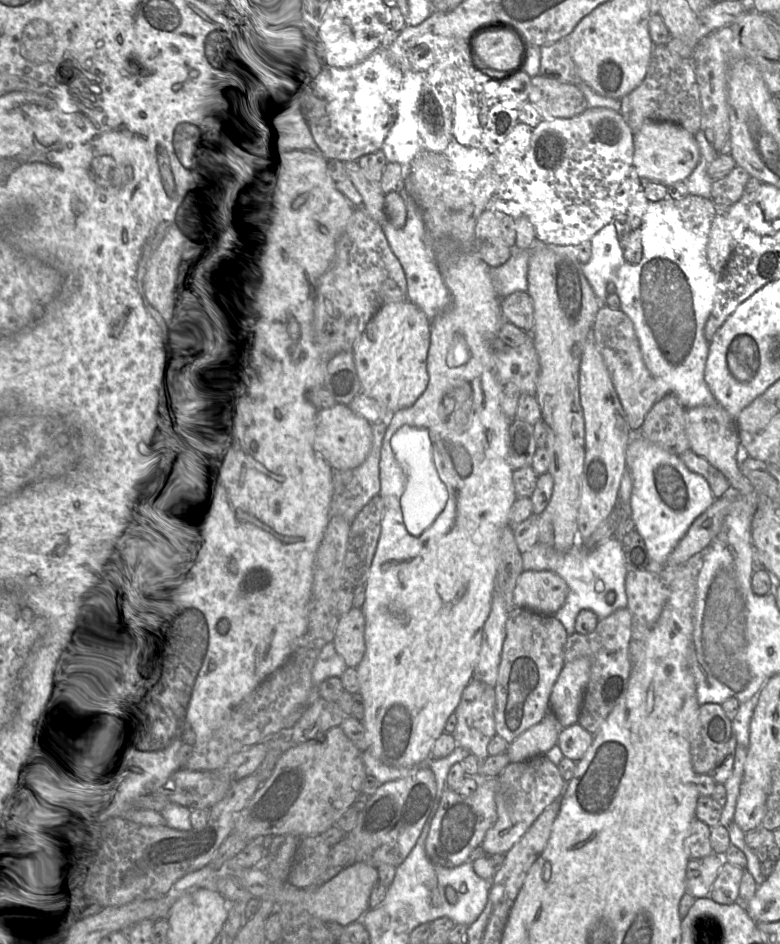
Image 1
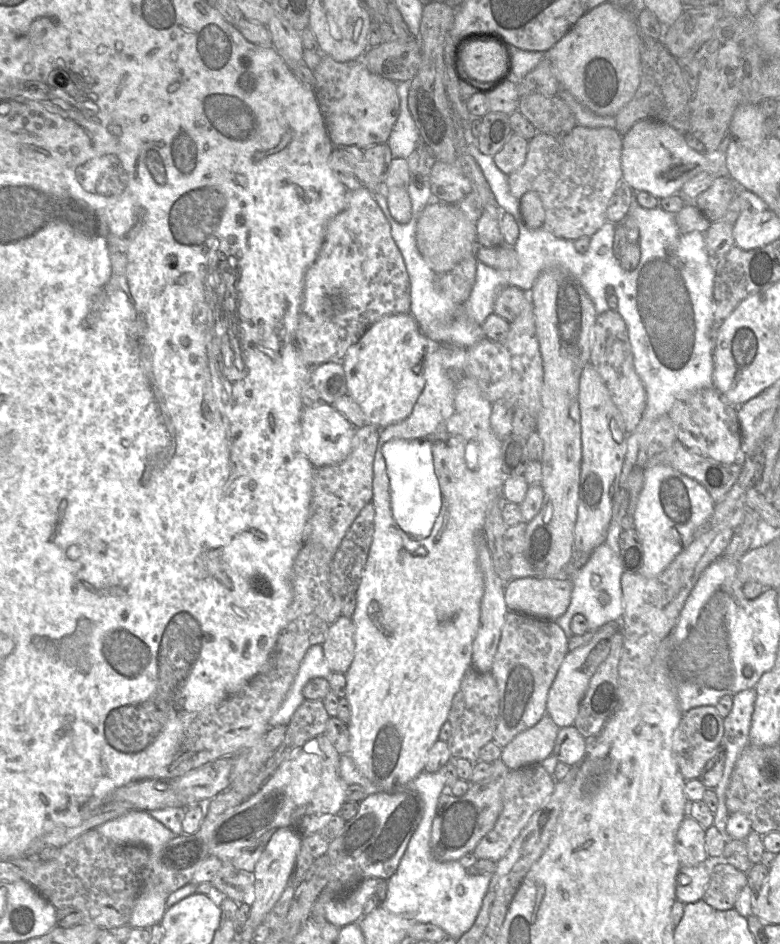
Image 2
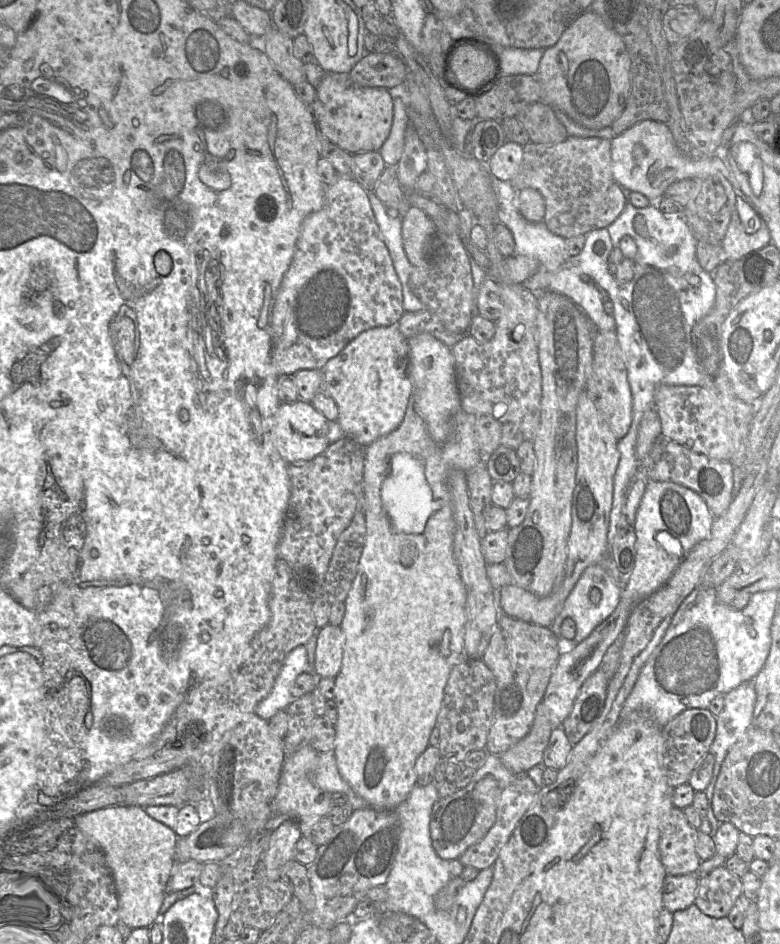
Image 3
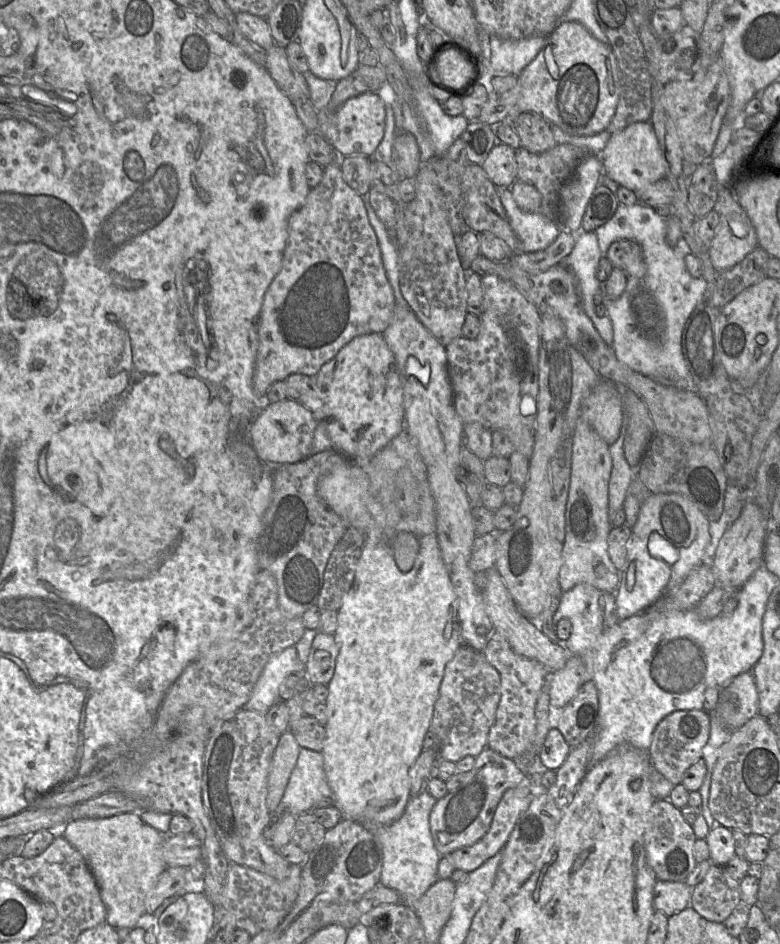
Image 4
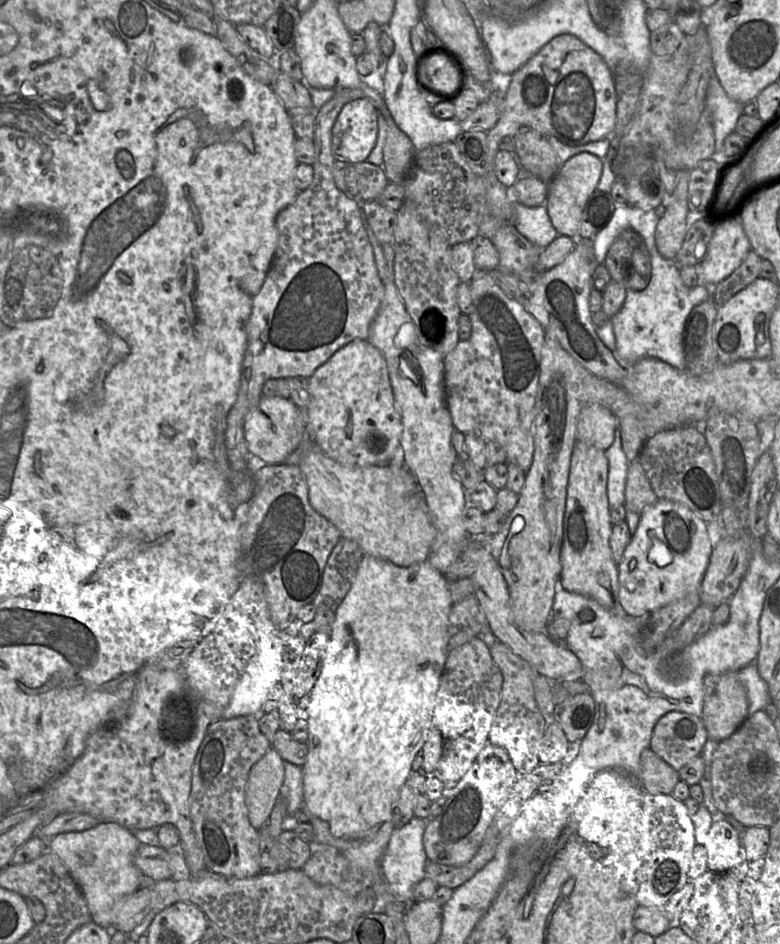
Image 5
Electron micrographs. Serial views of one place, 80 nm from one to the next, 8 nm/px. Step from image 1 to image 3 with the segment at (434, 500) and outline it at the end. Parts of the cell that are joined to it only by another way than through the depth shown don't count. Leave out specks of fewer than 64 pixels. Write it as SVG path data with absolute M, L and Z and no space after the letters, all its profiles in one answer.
M408 453L394 454L389 461L389 472L381 488L383 507L396 531L420 534L432 512L432 491L424 475L422 461Z

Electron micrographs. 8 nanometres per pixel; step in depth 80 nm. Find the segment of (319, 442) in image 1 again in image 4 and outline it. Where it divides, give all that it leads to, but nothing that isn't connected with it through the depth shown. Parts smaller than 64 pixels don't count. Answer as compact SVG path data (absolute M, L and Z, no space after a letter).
M295 399L270 402L252 420L248 438L256 454L264 462L272 466L290 464L310 456L318 423L314 414Z

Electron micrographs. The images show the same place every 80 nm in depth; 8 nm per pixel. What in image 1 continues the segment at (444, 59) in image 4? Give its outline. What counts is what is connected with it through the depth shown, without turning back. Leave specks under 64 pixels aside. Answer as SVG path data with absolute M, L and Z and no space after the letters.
M498 31L481 35L468 45L469 67L488 77L499 78L515 67L521 55L521 43L507 31Z

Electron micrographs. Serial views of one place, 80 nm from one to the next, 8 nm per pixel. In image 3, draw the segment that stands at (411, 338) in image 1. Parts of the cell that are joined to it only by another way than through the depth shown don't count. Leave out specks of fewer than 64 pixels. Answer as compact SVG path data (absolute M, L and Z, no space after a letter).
M396 325L370 328L351 340L344 349L330 359L320 370L322 372L322 392L330 396L337 405L337 423L344 432L363 446L392 432L402 422L408 401L413 397L413 384L409 375L408 338Z

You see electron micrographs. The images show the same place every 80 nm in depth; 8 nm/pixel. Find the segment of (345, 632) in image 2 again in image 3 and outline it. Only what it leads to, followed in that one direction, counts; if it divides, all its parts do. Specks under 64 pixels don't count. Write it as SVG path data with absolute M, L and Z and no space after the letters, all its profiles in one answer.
M327 624L317 631L313 673L320 678L335 678L342 665L345 636L339 626Z

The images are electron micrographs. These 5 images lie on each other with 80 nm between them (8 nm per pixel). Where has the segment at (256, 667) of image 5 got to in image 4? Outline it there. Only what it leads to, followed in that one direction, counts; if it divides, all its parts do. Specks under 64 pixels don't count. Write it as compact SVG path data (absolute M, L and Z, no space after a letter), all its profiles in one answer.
M294 646L274 655L264 667L252 695L243 709L261 714L267 711L279 698L279 687L283 681L300 666Z

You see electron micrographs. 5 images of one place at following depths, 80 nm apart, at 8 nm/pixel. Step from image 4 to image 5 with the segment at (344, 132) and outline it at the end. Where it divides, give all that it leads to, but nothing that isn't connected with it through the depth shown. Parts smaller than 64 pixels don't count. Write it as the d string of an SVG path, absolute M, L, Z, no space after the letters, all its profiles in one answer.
M366 97L345 104L332 128L334 156L349 163L364 162L376 144L378 115Z

